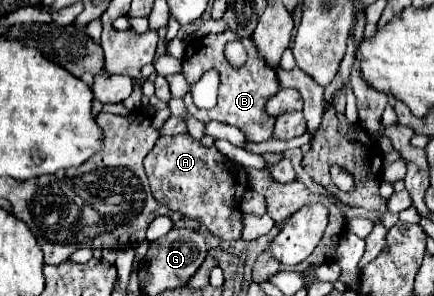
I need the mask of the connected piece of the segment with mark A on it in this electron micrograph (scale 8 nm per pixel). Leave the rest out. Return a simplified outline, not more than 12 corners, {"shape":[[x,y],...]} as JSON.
{"shape":[[189,133],[145,157],[159,203],[241,237],[245,167]]}

